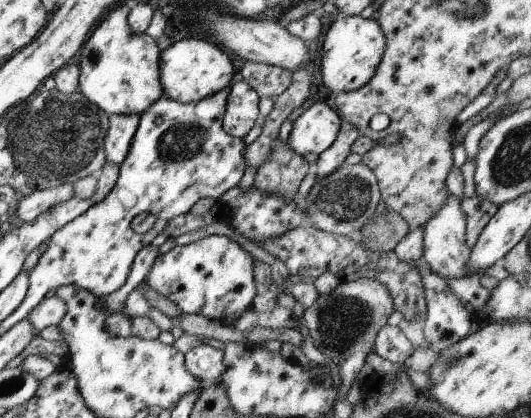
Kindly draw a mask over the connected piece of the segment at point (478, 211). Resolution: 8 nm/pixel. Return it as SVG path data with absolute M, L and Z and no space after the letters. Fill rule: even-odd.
M477 196L461 198L461 209L465 214L465 243L472 248L486 223L496 213L497 206Z

